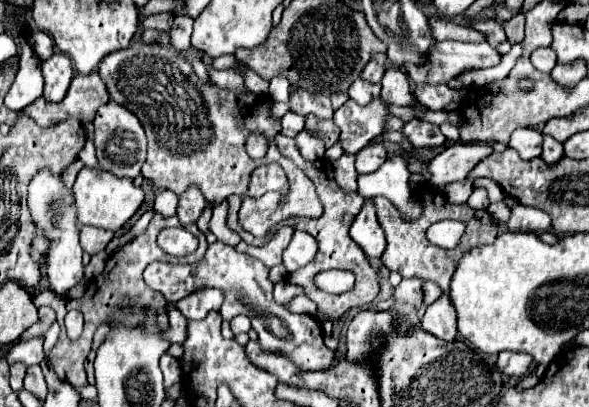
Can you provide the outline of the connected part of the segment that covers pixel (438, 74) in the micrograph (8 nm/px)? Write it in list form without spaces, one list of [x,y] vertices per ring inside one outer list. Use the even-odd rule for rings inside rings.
[[[434,42],[426,64],[404,64],[404,68],[416,84],[446,84],[462,68],[490,68],[496,62],[500,62],[500,54],[488,42]]]

